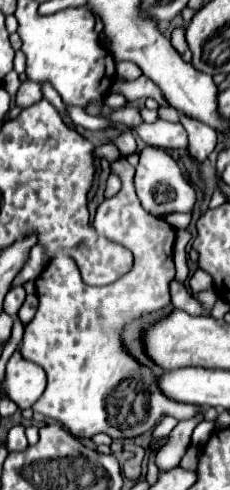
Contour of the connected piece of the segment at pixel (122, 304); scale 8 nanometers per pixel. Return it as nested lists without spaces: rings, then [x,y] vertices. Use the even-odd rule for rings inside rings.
[[[119,154],[115,162],[111,162],[111,172],[119,176],[121,190],[105,200],[93,218],[93,228],[125,246],[133,254],[133,266],[131,270],[107,286],[87,286],[81,280],[79,268],[71,256],[55,256],[51,264],[45,266],[45,270],[35,280],[35,294],[39,298],[39,308],[35,318],[25,326],[25,336],[21,344],[21,356],[29,362],[35,362],[47,372],[47,388],[43,396],[33,404],[33,412],[45,414],[57,422],[61,422],[75,438],[91,438],[97,432],[105,432],[111,438],[135,438],[149,430],[153,430],[163,416],[175,416],[177,420],[183,420],[185,416],[196,416],[203,413],[200,406],[179,404],[171,398],[167,398],[155,380],[155,374],[139,364],[137,358],[131,356],[123,342],[123,328],[133,322],[137,316],[153,314],[157,310],[163,310],[171,304],[169,284],[175,278],[175,266],[173,266],[173,244],[175,244],[175,228],[163,220],[155,218],[149,212],[143,210],[139,204],[139,198],[135,194],[133,176],[135,168],[127,162],[125,154]]]

